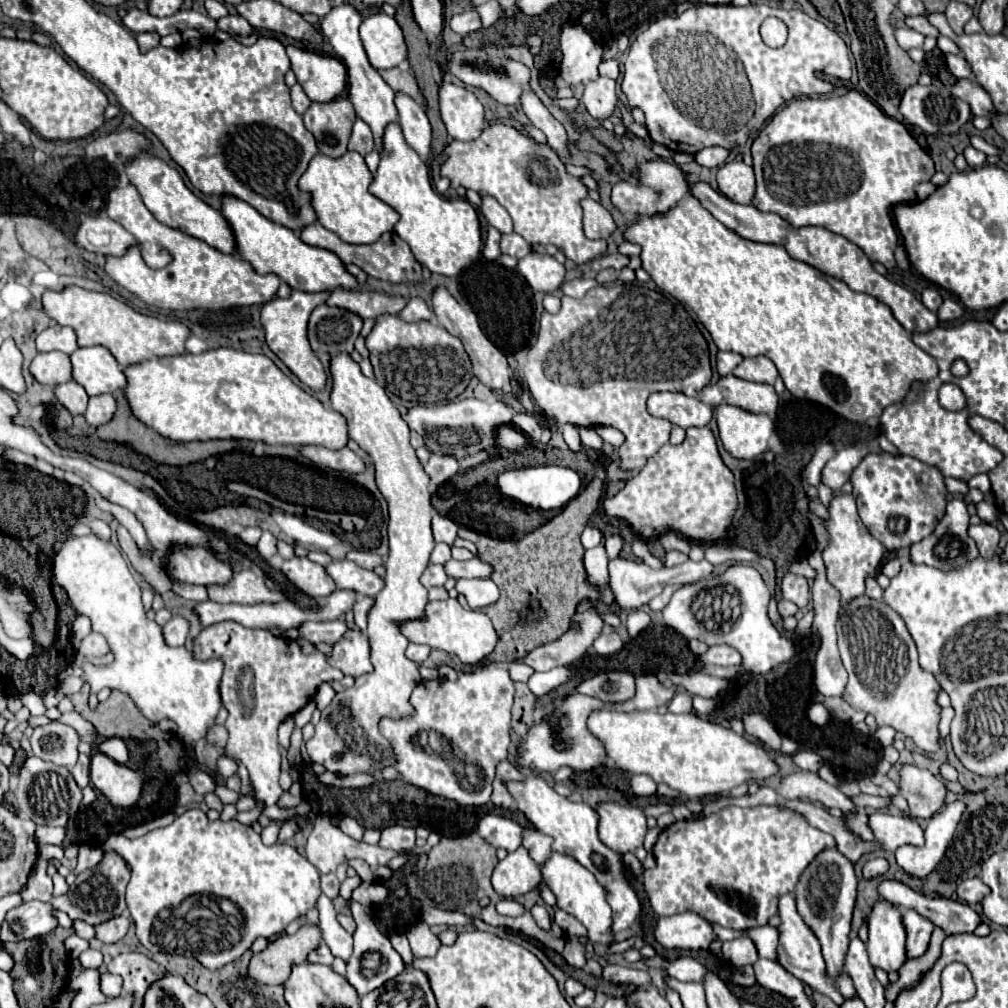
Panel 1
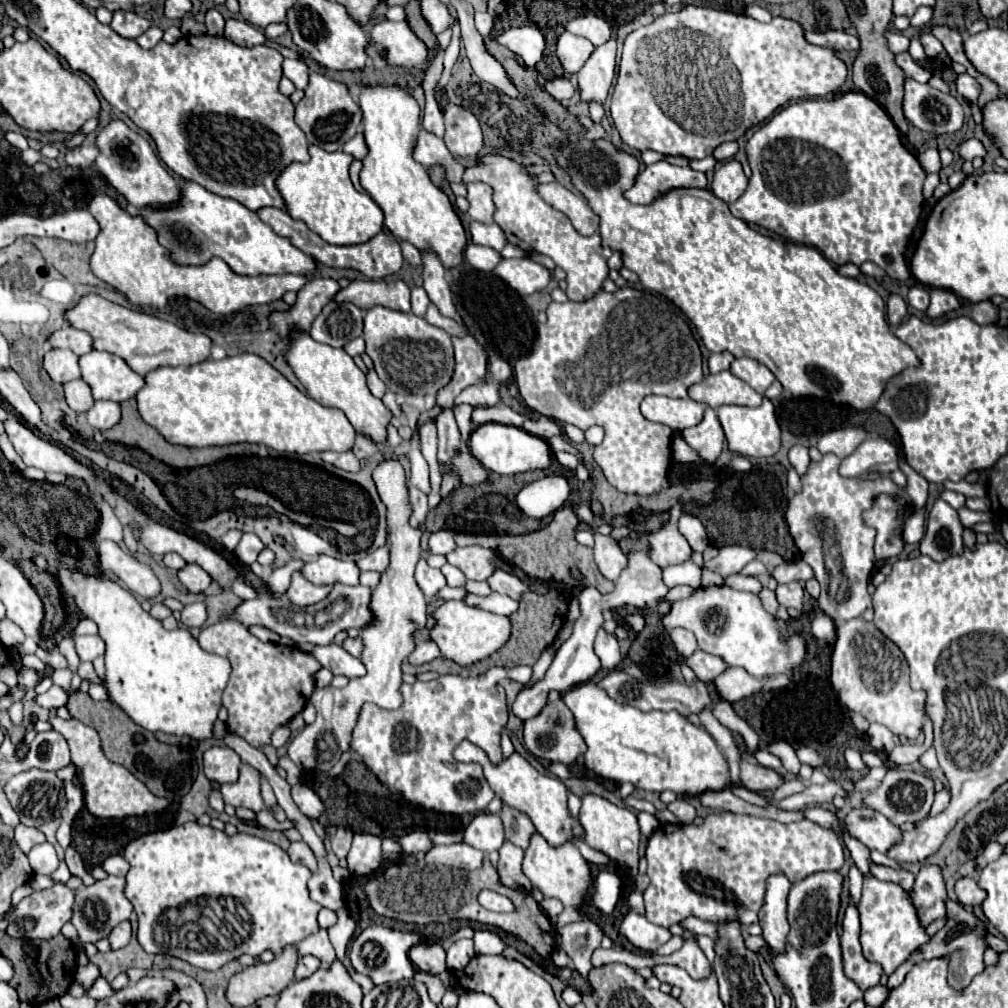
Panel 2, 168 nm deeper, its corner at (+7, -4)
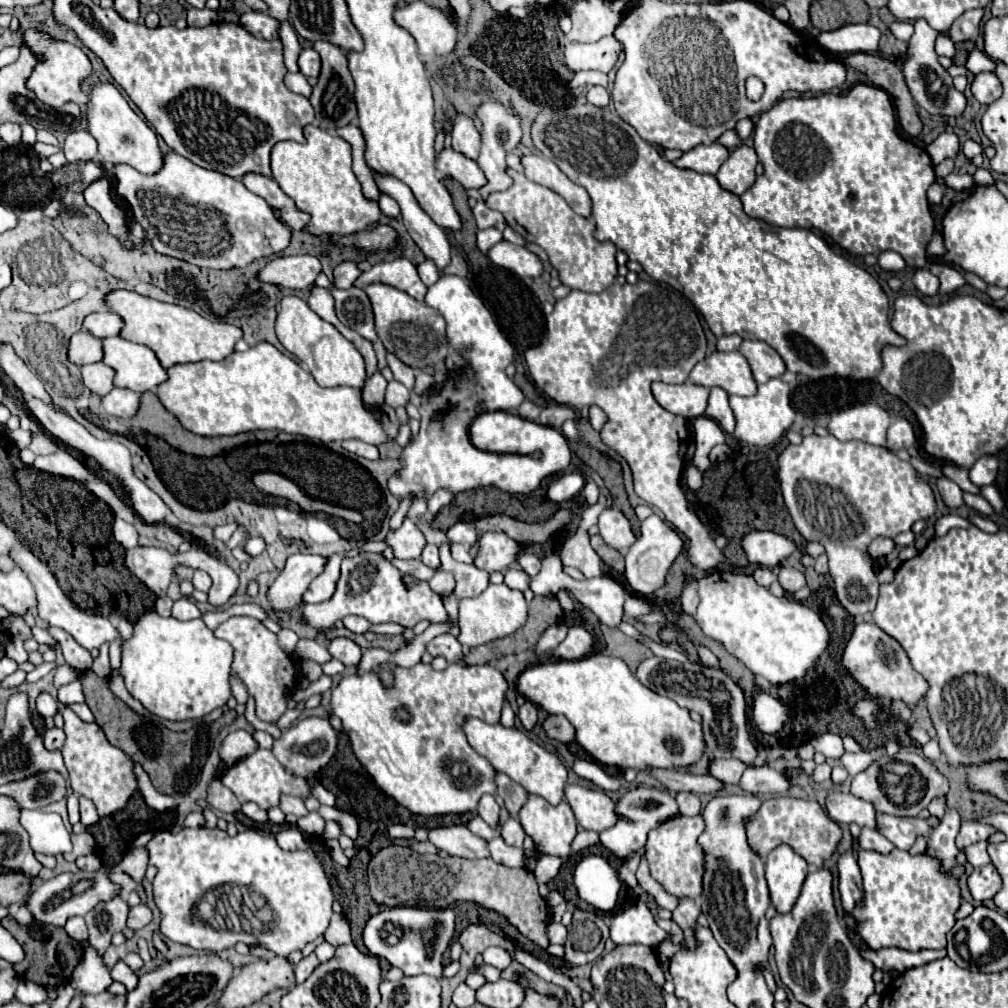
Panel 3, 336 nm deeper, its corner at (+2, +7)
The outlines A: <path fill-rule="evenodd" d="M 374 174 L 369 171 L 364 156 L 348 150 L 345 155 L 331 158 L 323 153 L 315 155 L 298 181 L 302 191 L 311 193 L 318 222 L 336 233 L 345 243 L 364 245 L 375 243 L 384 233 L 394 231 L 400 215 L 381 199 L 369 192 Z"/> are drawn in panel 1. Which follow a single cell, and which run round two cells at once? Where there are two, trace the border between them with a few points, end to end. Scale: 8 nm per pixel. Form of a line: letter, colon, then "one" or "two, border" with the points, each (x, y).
A: one

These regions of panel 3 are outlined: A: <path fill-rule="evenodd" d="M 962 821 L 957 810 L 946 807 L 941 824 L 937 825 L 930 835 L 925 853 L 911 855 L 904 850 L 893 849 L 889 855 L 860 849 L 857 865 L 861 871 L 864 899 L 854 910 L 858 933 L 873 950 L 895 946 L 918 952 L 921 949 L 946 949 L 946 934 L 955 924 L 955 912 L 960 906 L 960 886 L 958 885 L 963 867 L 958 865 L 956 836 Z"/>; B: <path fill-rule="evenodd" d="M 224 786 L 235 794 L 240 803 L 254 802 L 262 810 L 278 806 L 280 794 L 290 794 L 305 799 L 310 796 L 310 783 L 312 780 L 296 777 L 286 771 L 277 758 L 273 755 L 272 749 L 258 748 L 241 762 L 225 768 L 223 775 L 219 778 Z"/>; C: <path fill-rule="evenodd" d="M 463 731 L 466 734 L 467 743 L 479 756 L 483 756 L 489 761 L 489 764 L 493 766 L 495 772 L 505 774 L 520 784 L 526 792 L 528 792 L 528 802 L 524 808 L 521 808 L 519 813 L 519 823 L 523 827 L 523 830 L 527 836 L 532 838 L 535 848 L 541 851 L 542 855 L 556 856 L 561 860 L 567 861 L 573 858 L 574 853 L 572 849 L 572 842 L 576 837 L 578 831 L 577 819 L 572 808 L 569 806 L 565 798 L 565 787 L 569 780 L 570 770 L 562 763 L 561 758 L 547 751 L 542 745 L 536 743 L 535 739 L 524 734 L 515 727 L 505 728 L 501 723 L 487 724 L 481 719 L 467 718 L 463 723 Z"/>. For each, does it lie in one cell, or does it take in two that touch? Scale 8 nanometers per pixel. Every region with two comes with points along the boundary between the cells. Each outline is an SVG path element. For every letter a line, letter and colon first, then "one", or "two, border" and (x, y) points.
A: two, border (923, 853), (934, 858), (937, 861), (937, 866), (942, 871), (948, 872), (958, 865)
B: one
C: two, border (528, 795), (539, 795), (552, 805), (556, 805), (563, 798)

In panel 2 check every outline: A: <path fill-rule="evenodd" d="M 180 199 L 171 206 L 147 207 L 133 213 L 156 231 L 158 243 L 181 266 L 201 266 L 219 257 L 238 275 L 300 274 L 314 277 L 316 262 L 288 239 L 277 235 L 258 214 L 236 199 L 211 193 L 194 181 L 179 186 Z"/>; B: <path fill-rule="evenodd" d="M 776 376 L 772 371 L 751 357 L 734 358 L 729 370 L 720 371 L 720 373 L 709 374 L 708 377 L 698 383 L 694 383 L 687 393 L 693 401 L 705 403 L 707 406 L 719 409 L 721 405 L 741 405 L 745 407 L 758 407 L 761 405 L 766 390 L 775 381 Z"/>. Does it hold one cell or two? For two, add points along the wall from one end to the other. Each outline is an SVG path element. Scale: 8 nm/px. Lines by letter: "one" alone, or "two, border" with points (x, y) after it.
A: one
B: two, border (729, 370), (747, 382), (762, 396)

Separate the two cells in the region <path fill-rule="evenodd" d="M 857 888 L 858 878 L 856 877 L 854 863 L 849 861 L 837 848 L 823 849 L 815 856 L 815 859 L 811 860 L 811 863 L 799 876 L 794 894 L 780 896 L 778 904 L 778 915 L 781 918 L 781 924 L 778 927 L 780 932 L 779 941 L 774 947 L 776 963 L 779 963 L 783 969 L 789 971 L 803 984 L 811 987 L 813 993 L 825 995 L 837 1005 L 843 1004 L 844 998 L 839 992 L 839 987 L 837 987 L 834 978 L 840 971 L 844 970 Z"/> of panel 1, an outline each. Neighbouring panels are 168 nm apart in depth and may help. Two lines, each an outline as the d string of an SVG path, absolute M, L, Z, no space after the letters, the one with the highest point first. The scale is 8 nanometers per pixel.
M837 848L820 851L803 870L795 886L796 907L803 917L804 923L811 927L816 939L819 939L827 973L833 978L844 970L857 888L858 878L854 863L849 861Z
M794 894L780 896L778 904L778 915L781 918L779 925L780 937L778 944L774 947L776 954L776 963L779 963L783 969L789 971L796 979L808 985L813 993L819 993L832 999L837 1005L843 1004L843 995L839 992L839 987L834 978L827 973L827 966L824 963L819 939L816 939L815 933L807 923L804 923L797 907Z

